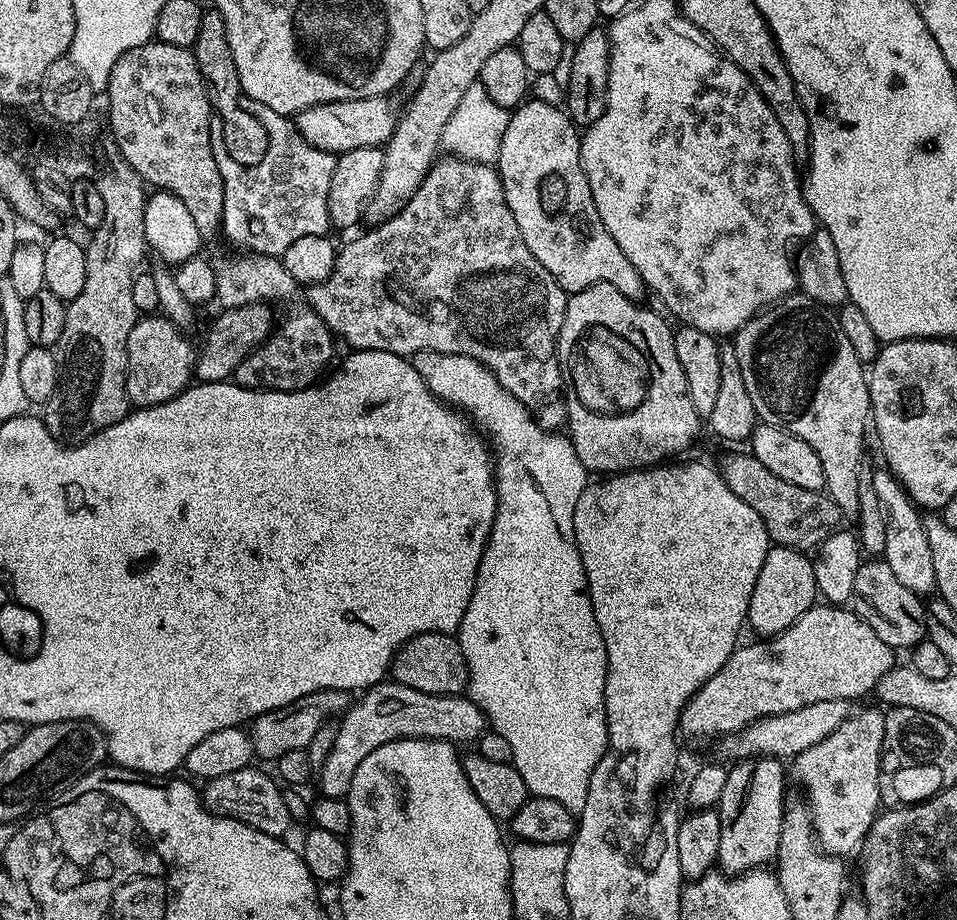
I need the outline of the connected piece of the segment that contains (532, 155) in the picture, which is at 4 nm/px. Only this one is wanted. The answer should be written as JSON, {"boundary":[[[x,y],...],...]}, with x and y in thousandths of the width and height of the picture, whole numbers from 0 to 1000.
{"boundary":[[[549,108],[530,127],[529,146],[525,146],[522,166],[516,175],[529,211],[529,224],[533,224],[533,233],[537,233],[537,241],[541,241],[541,250],[545,250],[545,263],[554,267],[554,276],[558,276],[558,280],[571,289],[573,297],[595,320],[607,317],[609,313],[622,309],[639,309],[642,315],[650,315],[654,324],[672,327],[675,322],[673,304],[667,293],[662,293],[658,280],[650,276],[646,263],[637,259],[637,250],[629,246],[629,237],[625,237],[625,228],[617,211],[617,198],[612,198],[606,175],[607,145],[588,116],[580,117],[568,109],[556,108]]]}

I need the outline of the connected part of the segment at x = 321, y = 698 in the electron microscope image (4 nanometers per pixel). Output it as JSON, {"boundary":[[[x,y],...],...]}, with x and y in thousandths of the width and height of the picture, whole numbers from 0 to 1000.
{"boundary":[[[340,748],[303,763],[303,767],[295,767],[290,772],[282,772],[278,776],[266,779],[261,787],[264,818],[271,825],[273,822],[280,828],[287,828],[292,822],[300,820],[303,815],[319,815],[324,802],[328,802],[328,798],[332,798],[336,788],[344,786],[352,776],[363,774],[365,768],[365,753]]]}

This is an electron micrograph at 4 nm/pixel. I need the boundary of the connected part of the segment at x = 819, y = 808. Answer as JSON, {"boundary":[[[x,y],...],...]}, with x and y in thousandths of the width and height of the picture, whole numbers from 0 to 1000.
{"boundary":[[[918,768],[891,773],[890,777],[871,793],[865,802],[859,802],[855,811],[838,815],[827,827],[825,843],[840,855],[844,879],[848,883],[848,900],[856,921],[865,928],[882,933],[885,926],[898,923],[903,917],[909,898],[921,882],[920,873],[920,816],[924,801],[924,774]]]}

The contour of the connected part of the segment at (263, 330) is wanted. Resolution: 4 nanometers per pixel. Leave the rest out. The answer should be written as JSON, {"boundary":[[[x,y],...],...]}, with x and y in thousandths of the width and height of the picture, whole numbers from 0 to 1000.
{"boundary":[[[279,329],[258,330],[252,335],[235,335],[230,345],[217,357],[213,365],[213,375],[208,375],[207,386],[203,391],[203,409],[206,414],[214,417],[228,417],[246,410],[247,400],[280,368],[286,360],[286,343]]]}

